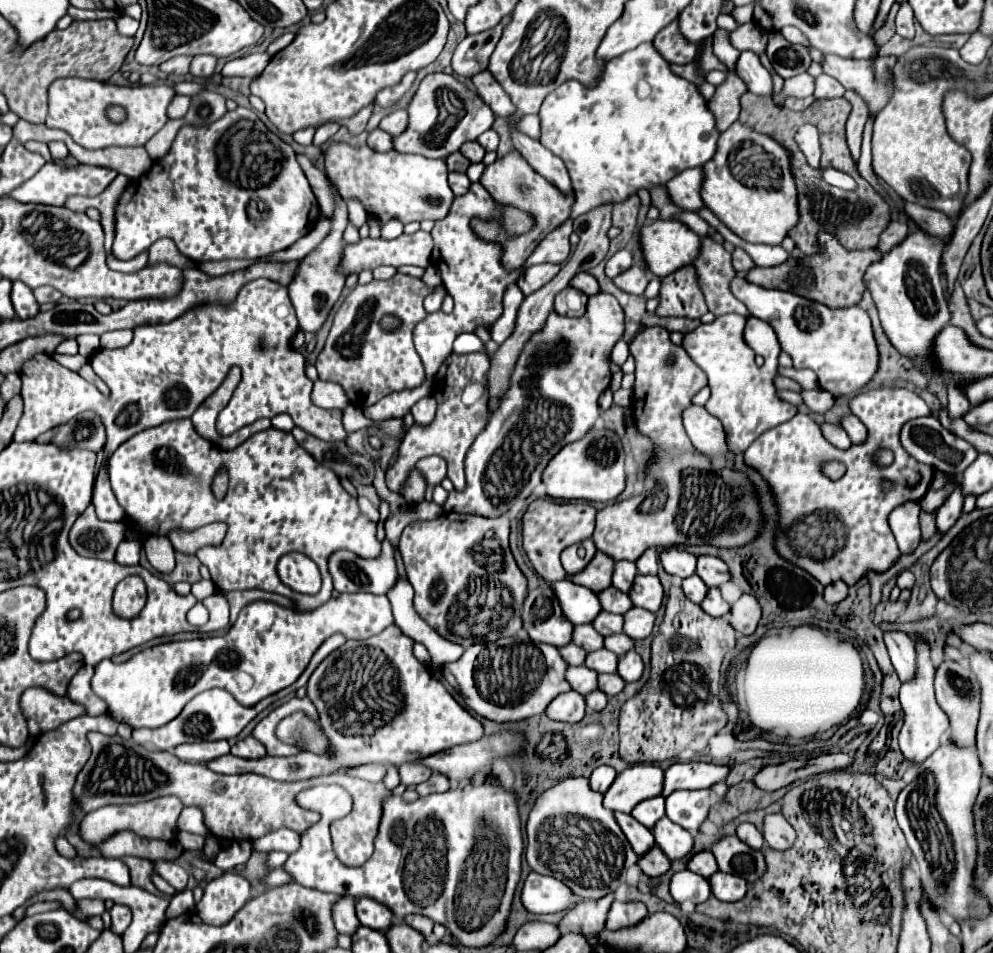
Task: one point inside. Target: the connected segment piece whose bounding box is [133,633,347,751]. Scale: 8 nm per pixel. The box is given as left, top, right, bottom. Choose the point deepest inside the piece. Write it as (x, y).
(214, 714)

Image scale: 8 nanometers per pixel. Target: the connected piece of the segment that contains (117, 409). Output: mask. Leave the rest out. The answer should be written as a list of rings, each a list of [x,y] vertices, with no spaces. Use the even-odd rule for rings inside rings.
[[[255,279],[243,285],[241,293],[237,293],[235,301],[229,305],[203,303],[171,323],[139,325],[133,329],[135,337],[131,345],[95,353],[91,365],[111,391],[107,401],[103,401],[103,409],[99,409],[106,430],[105,459],[139,431],[177,419],[189,419],[223,383],[233,365],[241,368],[242,378],[231,401],[217,417],[221,437],[257,419],[272,419],[287,413],[305,433],[323,441],[345,439],[347,433],[341,423],[341,411],[322,409],[311,403],[313,381],[305,375],[305,357],[289,343],[297,329],[287,287],[269,279]],[[261,345],[273,345],[273,349],[263,349]]]

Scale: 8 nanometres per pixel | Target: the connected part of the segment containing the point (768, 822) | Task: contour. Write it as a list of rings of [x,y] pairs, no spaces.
[[[765,815],[763,819],[763,839],[773,849],[789,849],[795,841],[793,827],[785,821],[783,815]]]

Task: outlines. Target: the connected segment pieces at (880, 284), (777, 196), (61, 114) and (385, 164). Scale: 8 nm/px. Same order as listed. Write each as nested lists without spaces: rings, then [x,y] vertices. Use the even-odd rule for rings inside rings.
[[[911,231],[905,241],[887,251],[881,261],[871,263],[863,277],[879,311],[879,321],[887,339],[897,351],[915,361],[923,375],[939,375],[931,365],[931,345],[935,335],[949,323],[947,299],[939,275],[943,245],[945,241],[939,237]]]
[[[735,121],[719,135],[717,151],[703,165],[701,197],[735,235],[747,243],[781,245],[789,229],[797,225],[797,189],[791,175],[791,155],[771,137]]]
[[[57,79],[49,87],[49,115],[45,125],[63,129],[71,139],[85,149],[103,147],[137,147],[145,145],[165,123],[167,107],[175,91],[169,85],[113,85],[89,79]],[[119,105],[127,111],[125,121],[115,123],[107,117],[107,107]]]
[[[343,141],[329,143],[323,155],[325,171],[327,175],[331,175],[331,181],[337,185],[341,197],[361,201],[367,215],[375,215],[381,227],[391,219],[399,219],[403,225],[423,219],[443,219],[455,199],[453,191],[447,185],[443,159],[403,155],[397,151],[377,153],[367,145],[353,147]]]

